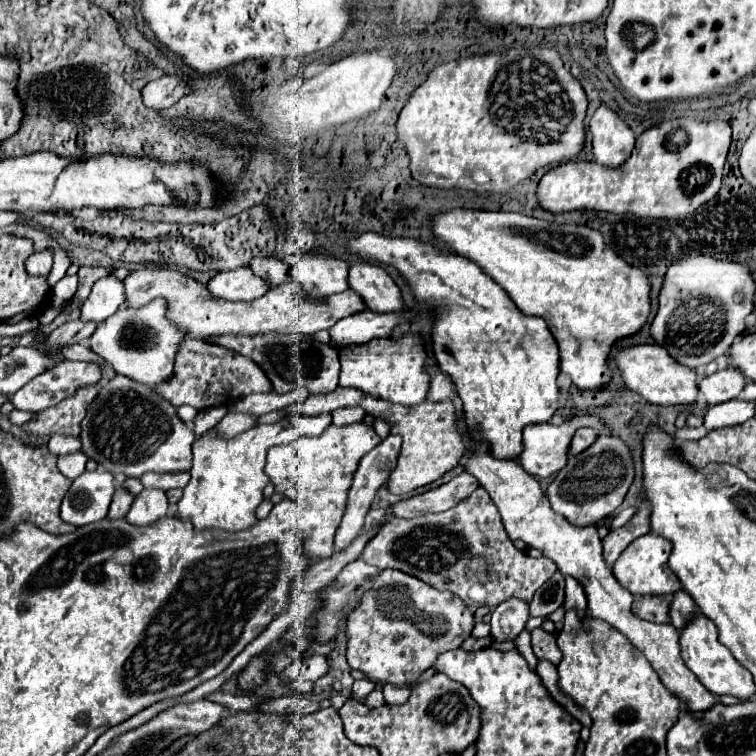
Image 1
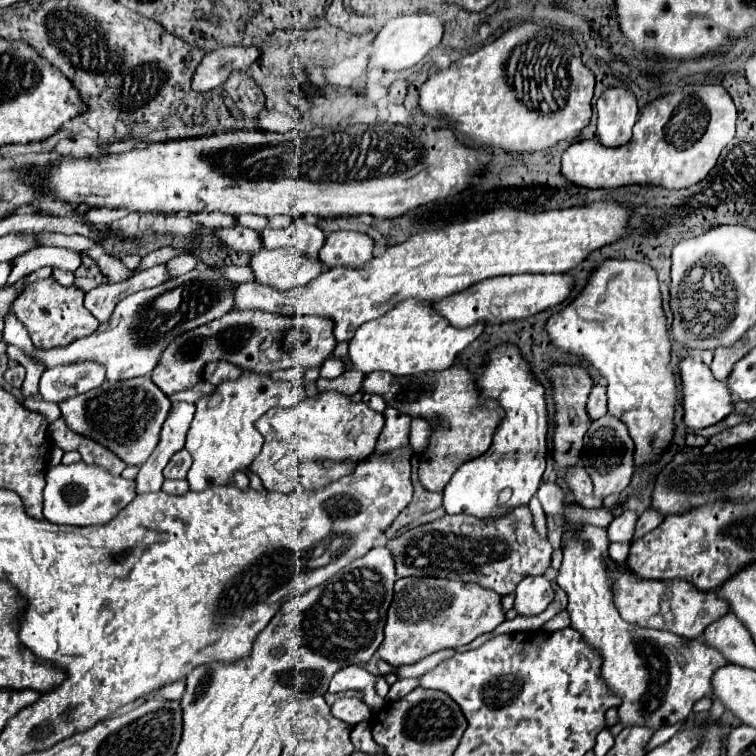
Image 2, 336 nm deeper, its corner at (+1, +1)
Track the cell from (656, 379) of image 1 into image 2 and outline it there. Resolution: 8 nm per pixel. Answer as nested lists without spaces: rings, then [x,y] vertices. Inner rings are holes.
[[[689,356],[683,358],[679,362],[679,376],[681,376],[681,386],[683,386],[683,422],[691,430],[711,426],[723,420],[733,410],[733,400],[727,390],[727,384],[715,380],[709,366],[705,366],[703,362],[695,362]]]

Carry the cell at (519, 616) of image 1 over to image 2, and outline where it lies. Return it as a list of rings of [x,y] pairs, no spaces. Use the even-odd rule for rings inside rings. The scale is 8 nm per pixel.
[[[545,576],[525,578],[519,582],[515,590],[515,604],[519,616],[535,616],[541,614],[553,600],[553,588]]]

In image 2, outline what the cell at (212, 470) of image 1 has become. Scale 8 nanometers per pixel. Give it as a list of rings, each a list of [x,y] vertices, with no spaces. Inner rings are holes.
[[[243,372],[235,382],[223,382],[213,394],[203,396],[195,406],[195,418],[187,432],[185,448],[193,456],[193,466],[187,474],[189,488],[199,492],[209,486],[231,484],[233,474],[251,466],[251,462],[261,452],[261,434],[255,422],[275,406],[293,408],[305,398],[305,386],[301,382],[275,382],[269,376],[255,372]]]

